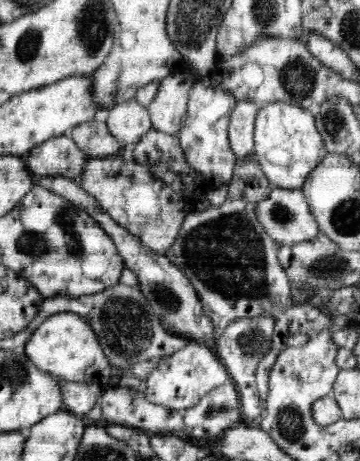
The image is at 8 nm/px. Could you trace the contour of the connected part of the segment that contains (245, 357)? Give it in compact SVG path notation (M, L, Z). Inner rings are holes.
M260 313L255 317L236 317L222 331L217 343L213 346L222 364L226 367L230 379L235 383L241 413L244 414L243 418L249 424L255 424L260 412L264 412L260 392L258 392L257 368L261 360L270 352L277 315L278 313Z

